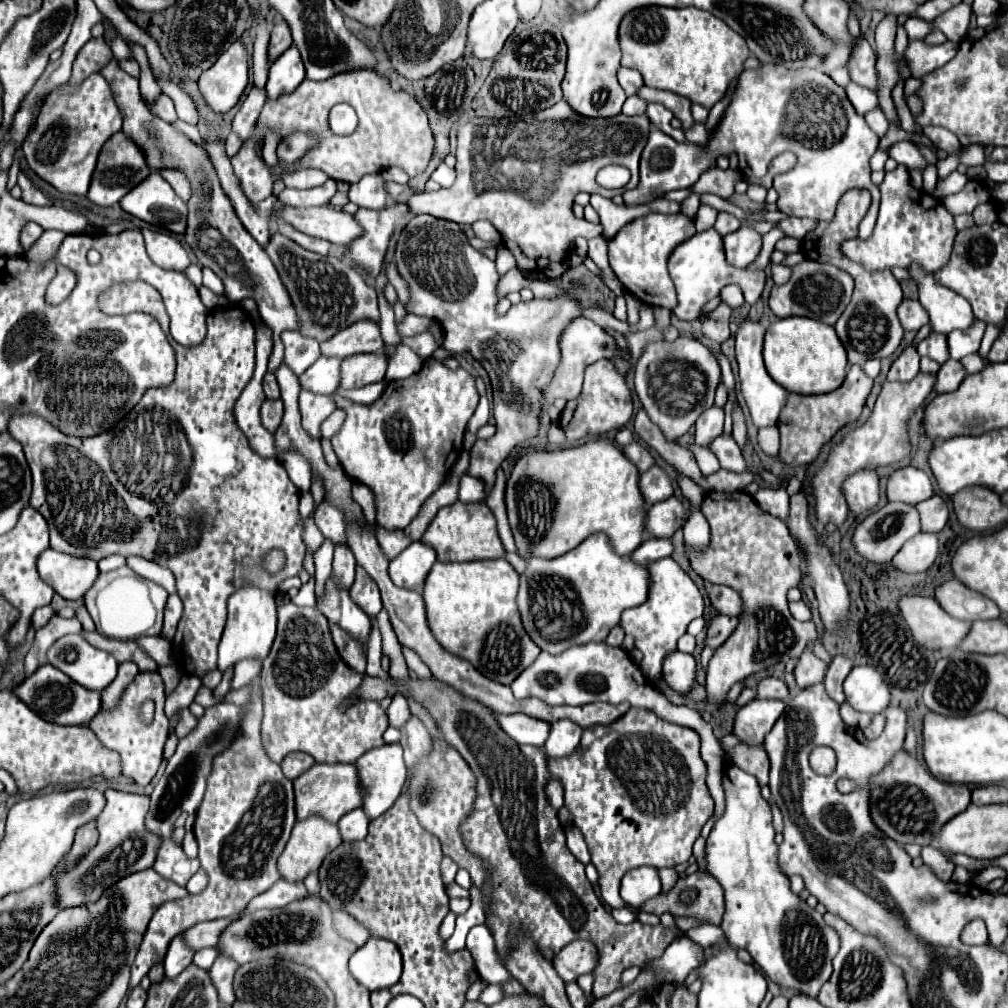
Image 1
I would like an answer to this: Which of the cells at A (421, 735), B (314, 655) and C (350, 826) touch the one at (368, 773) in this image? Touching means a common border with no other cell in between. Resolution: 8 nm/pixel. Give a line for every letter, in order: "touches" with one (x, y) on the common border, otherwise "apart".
A: touches (403, 758)
B: touches (368, 751)
C: touches (365, 813)

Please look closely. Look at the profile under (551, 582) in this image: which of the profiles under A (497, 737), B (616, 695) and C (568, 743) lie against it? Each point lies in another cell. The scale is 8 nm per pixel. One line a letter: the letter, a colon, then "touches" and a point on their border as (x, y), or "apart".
A: apart
B: touches (571, 646)
C: apart

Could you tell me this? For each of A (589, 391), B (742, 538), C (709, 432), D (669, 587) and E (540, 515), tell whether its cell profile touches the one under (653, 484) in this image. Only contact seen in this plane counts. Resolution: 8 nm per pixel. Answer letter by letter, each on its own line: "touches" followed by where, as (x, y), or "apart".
A: apart
B: apart
C: apart
D: apart
E: touches (640, 491)

